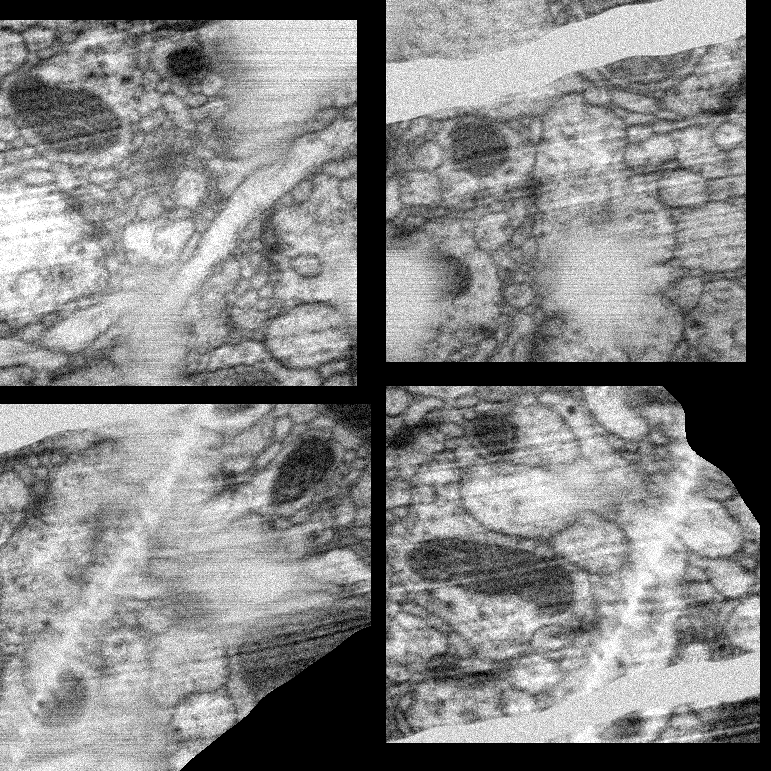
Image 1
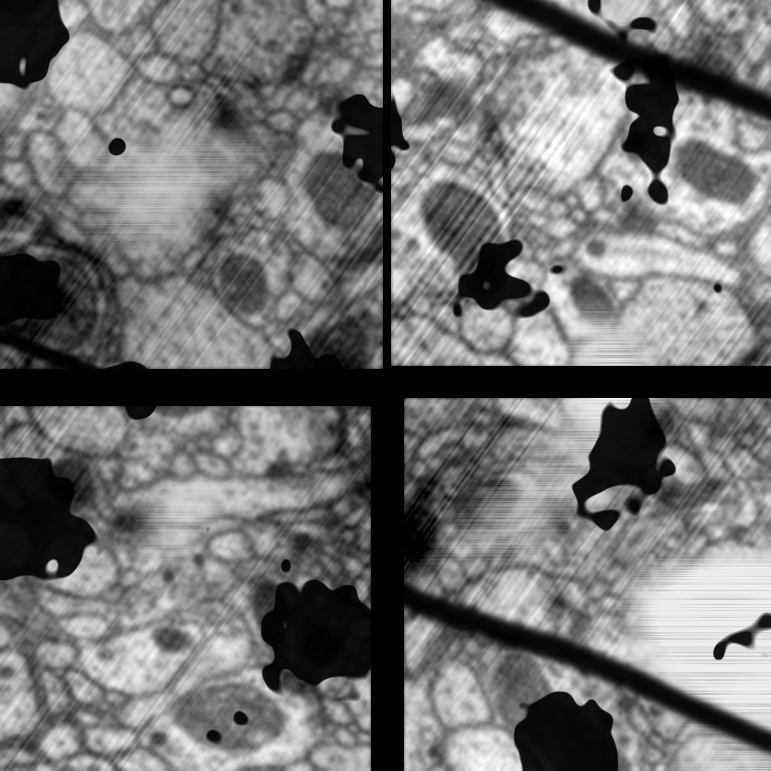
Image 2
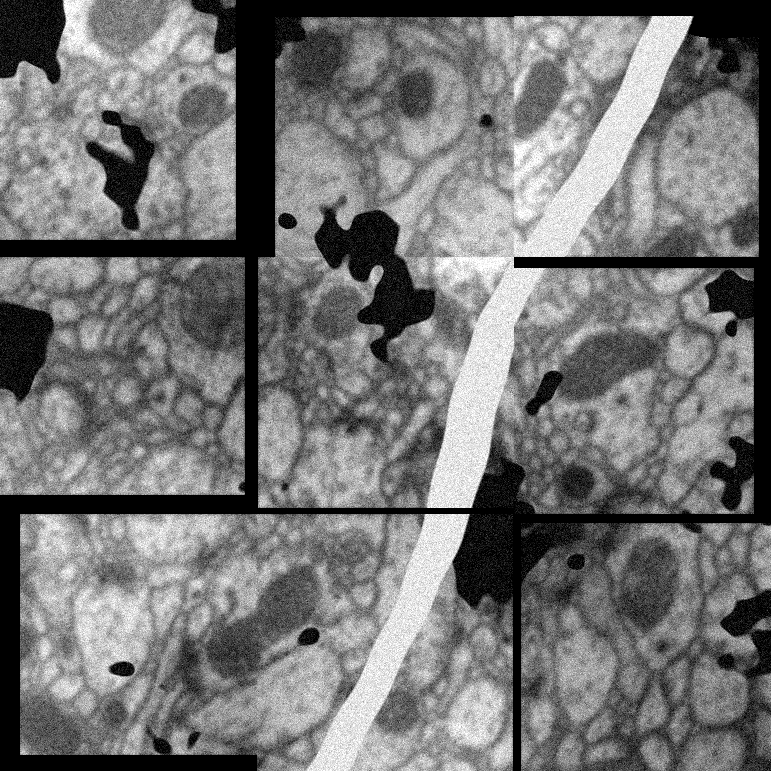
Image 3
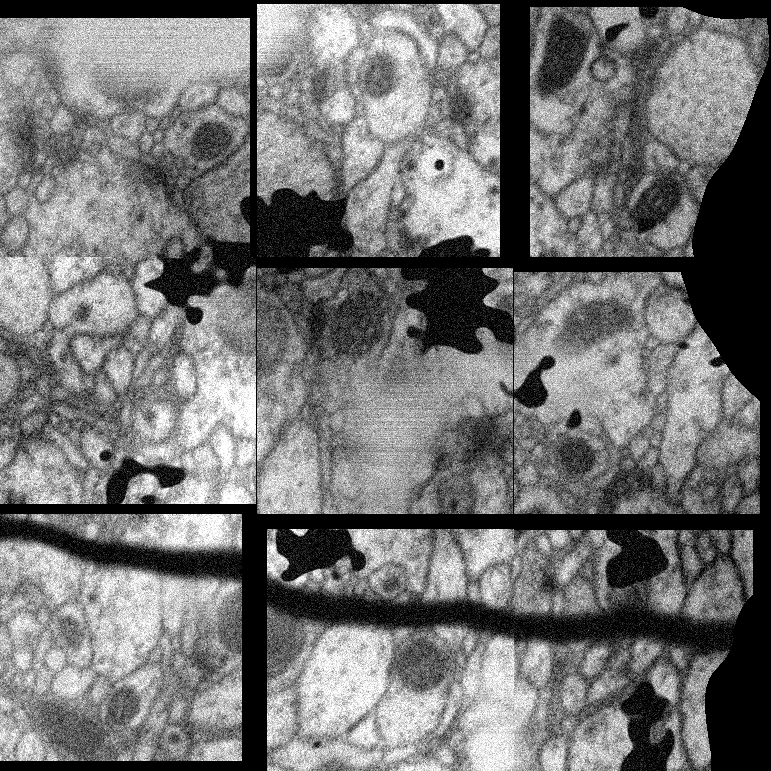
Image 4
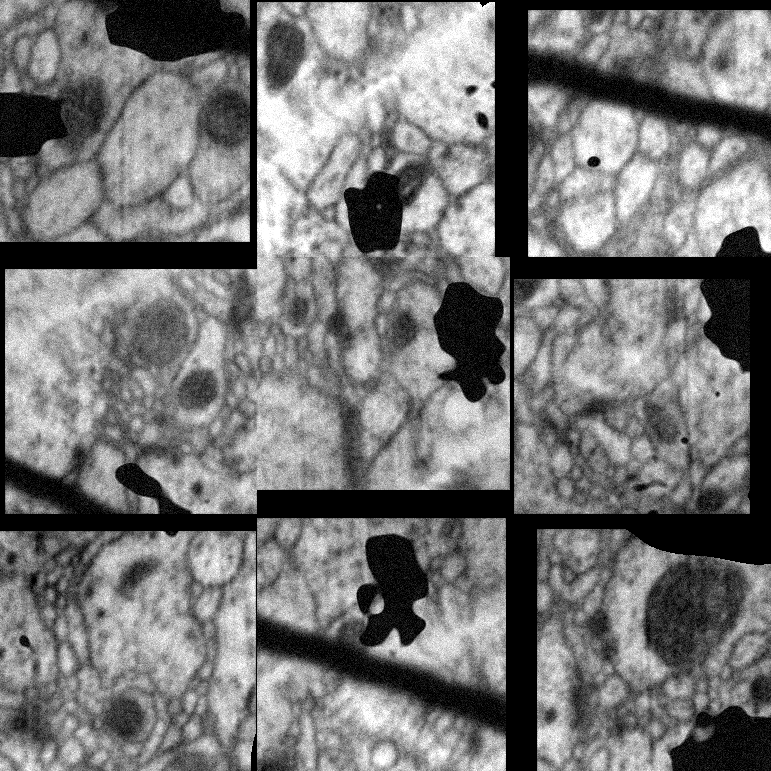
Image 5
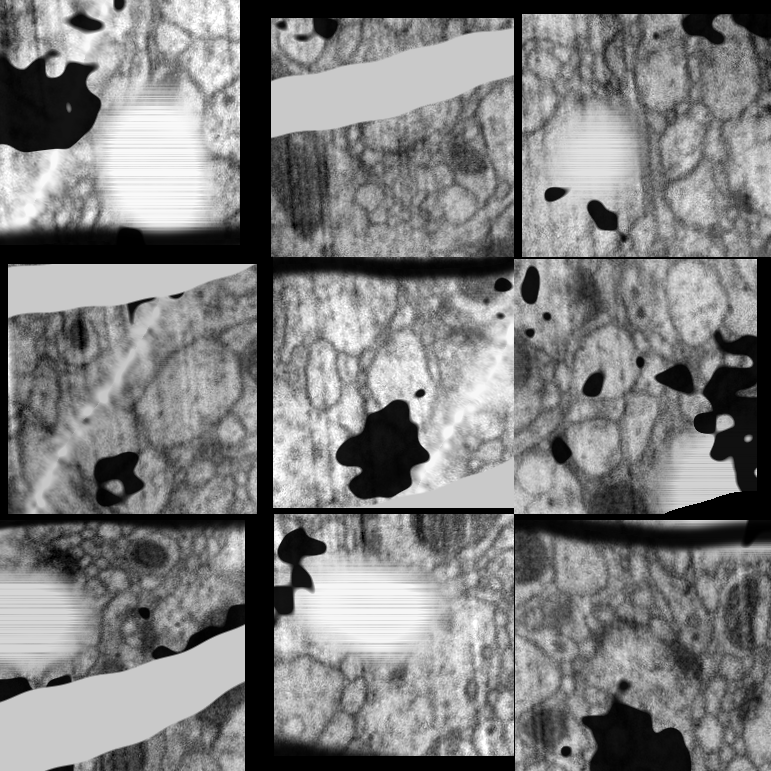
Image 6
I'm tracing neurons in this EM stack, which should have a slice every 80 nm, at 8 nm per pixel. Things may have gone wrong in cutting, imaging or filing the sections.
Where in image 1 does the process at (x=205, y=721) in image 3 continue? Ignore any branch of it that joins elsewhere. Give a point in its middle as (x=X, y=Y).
(x=599, y=545)

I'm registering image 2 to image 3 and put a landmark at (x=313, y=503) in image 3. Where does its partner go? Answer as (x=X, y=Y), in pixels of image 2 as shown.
(x=678, y=770)

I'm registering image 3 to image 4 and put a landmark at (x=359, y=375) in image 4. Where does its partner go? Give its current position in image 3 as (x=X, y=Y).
(x=342, y=360)

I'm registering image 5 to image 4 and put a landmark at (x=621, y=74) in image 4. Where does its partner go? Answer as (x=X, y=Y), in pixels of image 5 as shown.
(x=341, y=74)

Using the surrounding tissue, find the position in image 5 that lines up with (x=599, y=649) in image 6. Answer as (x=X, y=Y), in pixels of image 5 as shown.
(x=332, y=689)

